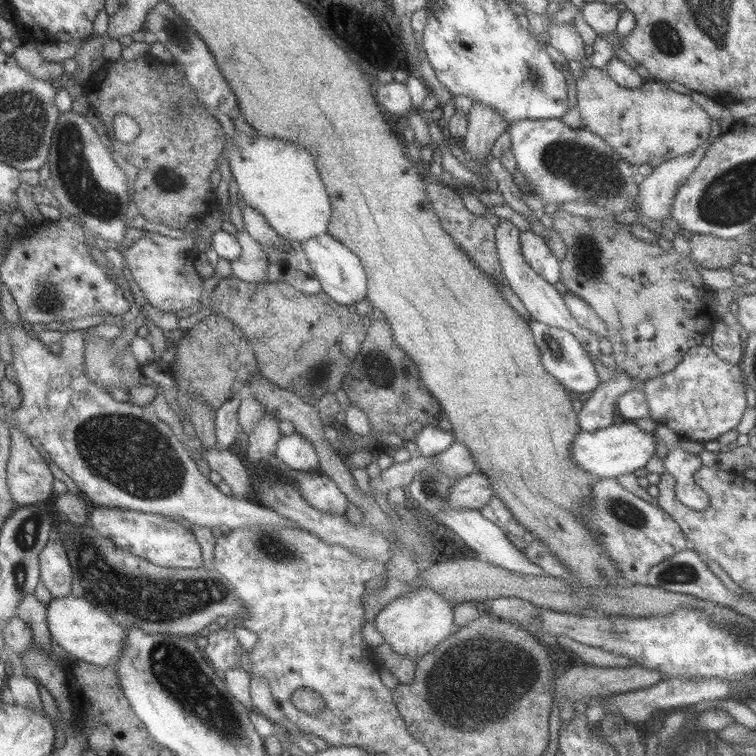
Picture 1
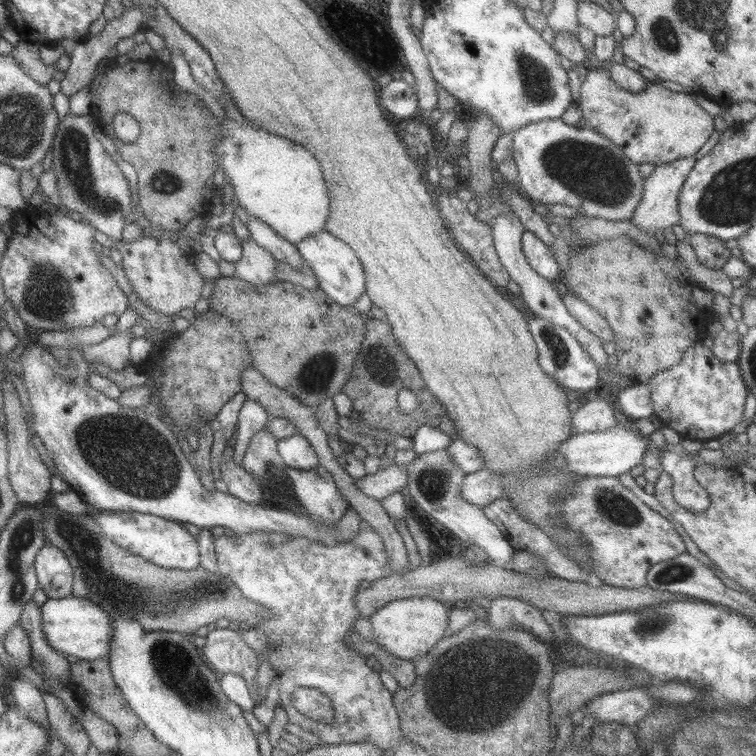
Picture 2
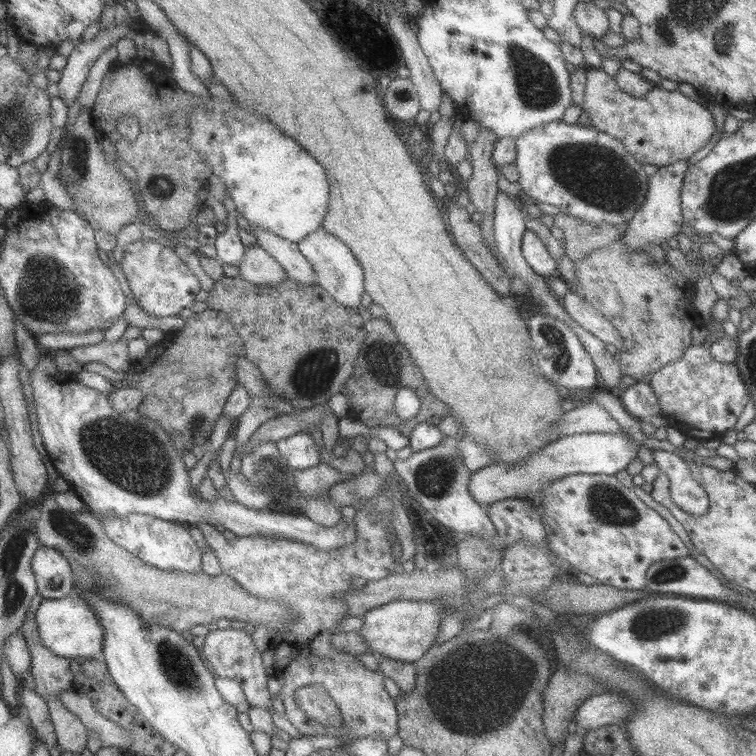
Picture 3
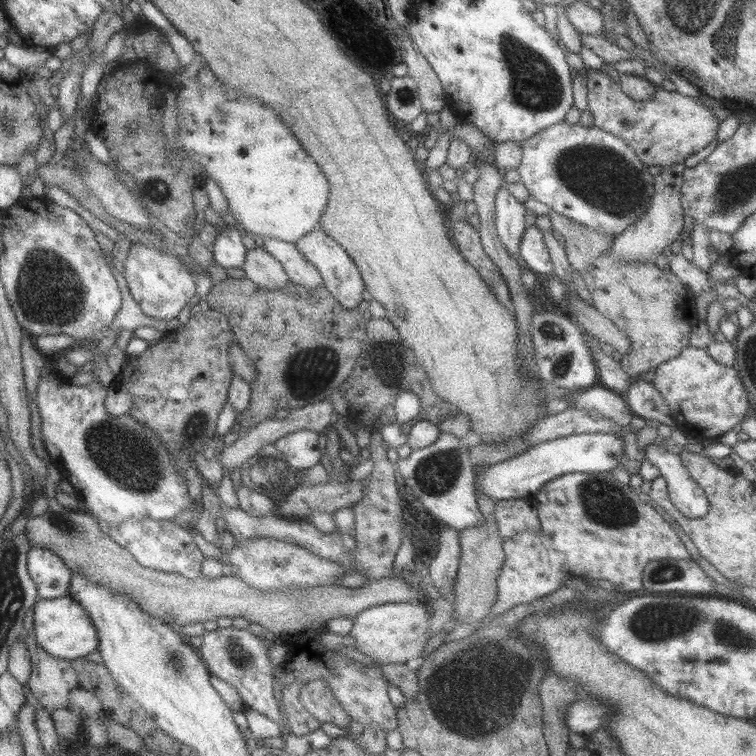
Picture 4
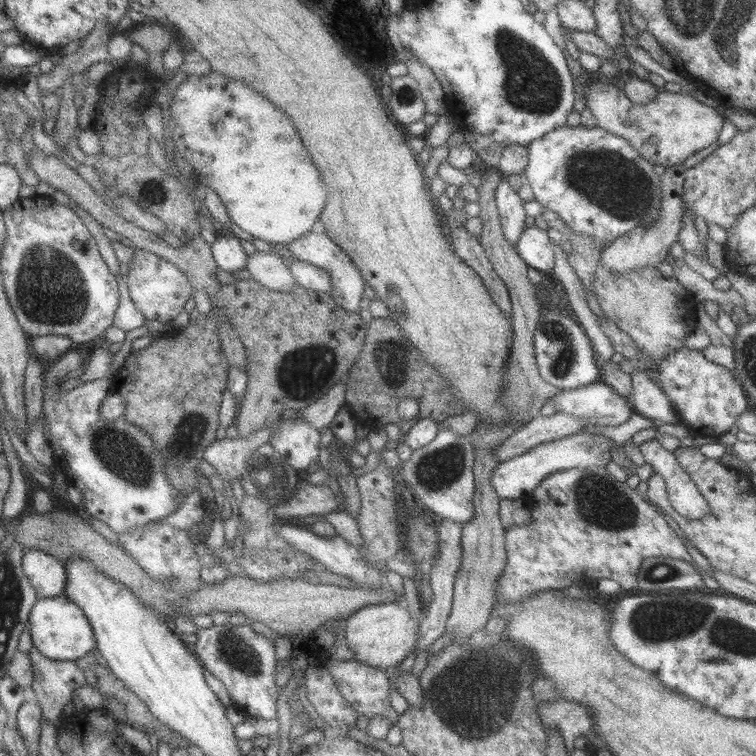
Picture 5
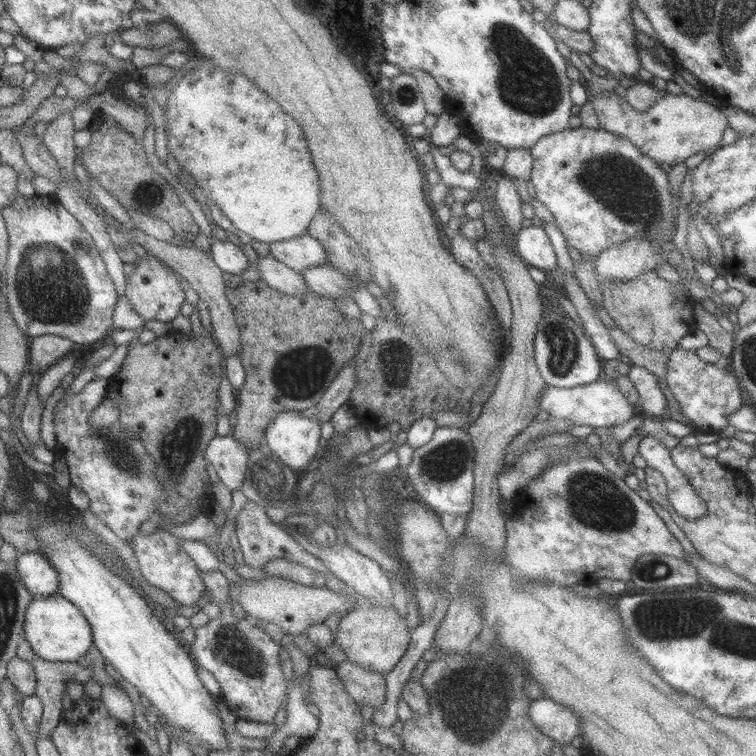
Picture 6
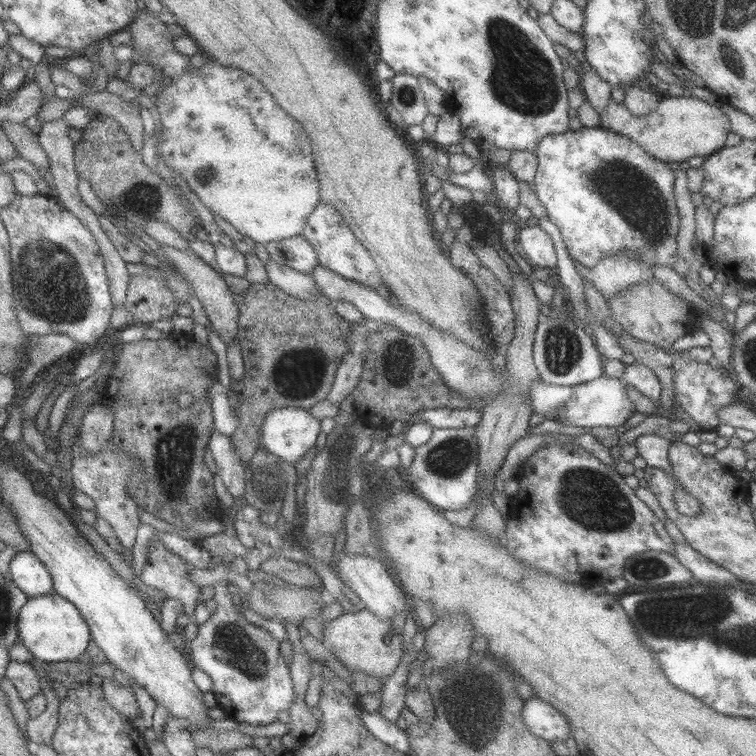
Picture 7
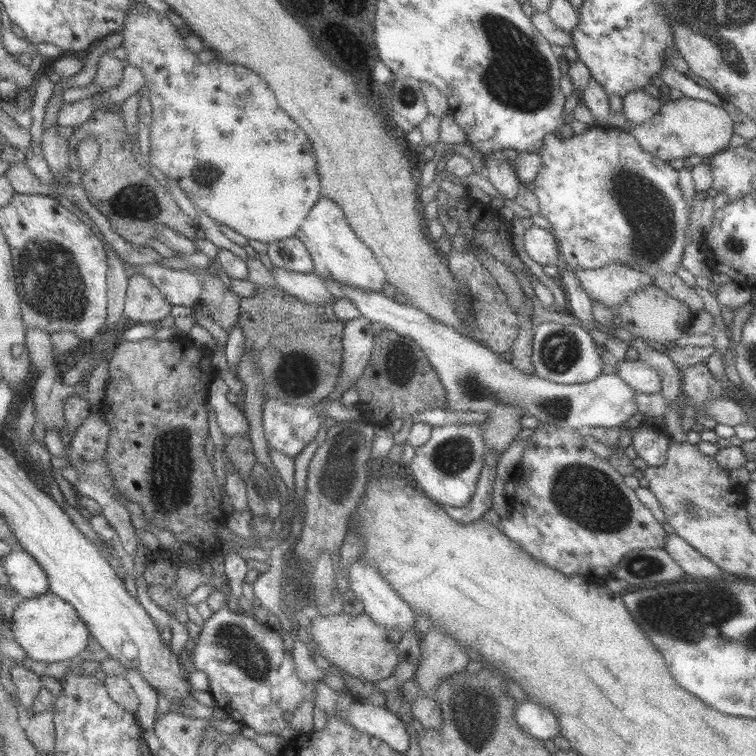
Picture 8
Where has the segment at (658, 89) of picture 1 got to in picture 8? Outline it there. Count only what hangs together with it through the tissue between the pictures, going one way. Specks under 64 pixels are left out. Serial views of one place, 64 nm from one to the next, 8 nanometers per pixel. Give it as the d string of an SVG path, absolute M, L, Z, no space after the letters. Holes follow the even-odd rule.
M687 97L676 100L662 98L657 113L651 119L639 124L627 121L622 110L610 112L604 126L619 128L631 134L645 152L665 161L695 155L708 159L727 148L729 139L734 133L731 117L723 108L704 100Z

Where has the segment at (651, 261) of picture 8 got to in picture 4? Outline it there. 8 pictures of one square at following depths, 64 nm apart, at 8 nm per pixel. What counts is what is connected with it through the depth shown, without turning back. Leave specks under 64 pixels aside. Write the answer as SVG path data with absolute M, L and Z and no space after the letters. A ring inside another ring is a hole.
M561 121L521 141L520 146L521 163L516 168L520 183L527 189L530 199L543 203L550 211L557 212L580 226L614 237L646 212L655 178L649 174L648 166L618 136L594 126L581 126L578 122L569 125Z

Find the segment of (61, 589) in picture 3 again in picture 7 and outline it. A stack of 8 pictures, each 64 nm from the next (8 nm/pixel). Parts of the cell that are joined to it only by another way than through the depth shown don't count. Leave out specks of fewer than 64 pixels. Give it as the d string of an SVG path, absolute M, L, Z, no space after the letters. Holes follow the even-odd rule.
M31 551L16 552L8 564L11 581L27 598L53 593L53 581L45 565Z

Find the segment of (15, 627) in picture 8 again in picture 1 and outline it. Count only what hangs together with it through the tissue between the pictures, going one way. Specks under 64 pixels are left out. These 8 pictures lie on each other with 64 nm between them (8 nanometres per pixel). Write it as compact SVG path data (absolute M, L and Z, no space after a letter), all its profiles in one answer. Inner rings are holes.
M72 594L52 598L45 608L45 621L50 638L75 659L101 667L118 662L117 658L123 650L125 627L113 622L104 610L88 600L74 597Z

